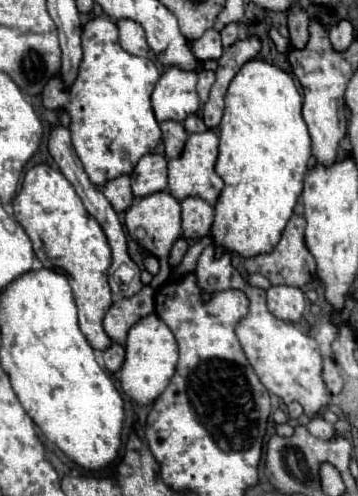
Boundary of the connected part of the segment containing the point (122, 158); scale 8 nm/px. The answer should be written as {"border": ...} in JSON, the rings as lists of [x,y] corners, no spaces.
{"border":[[[104,16],[90,20],[82,30],[84,58],[70,92],[62,96],[62,108],[70,114],[74,150],[96,186],[130,174],[136,162],[160,142],[160,126],[154,118],[150,94],[160,78],[148,58],[136,58],[118,44],[116,24]]]}

